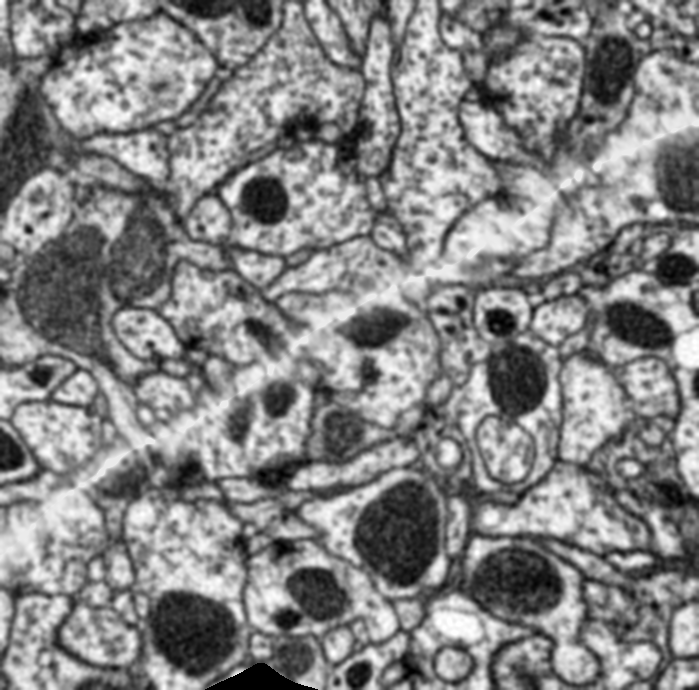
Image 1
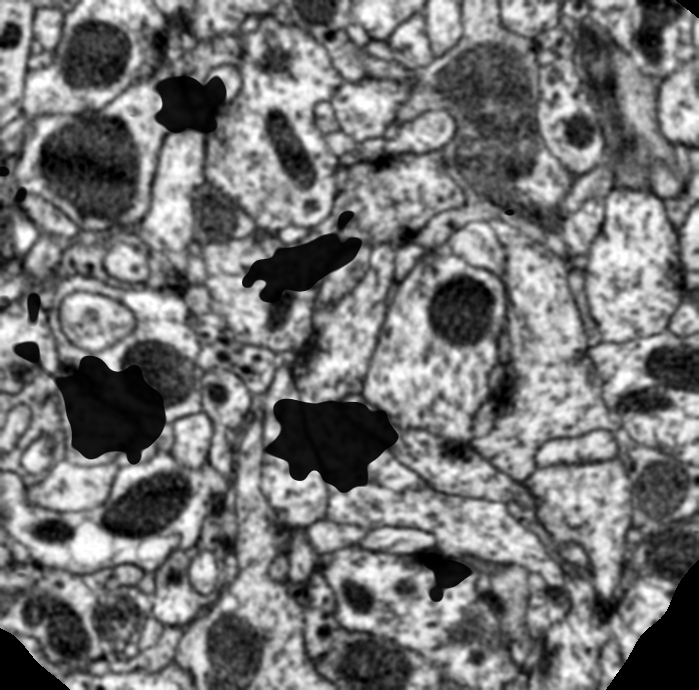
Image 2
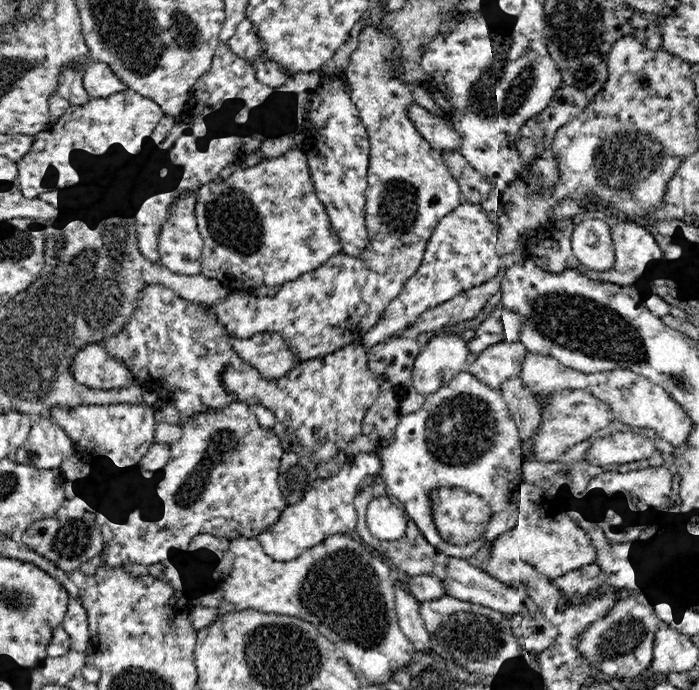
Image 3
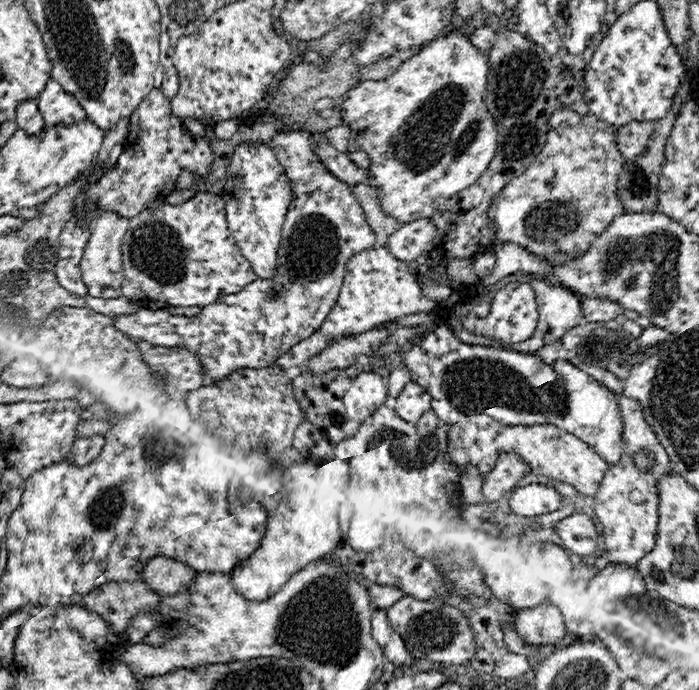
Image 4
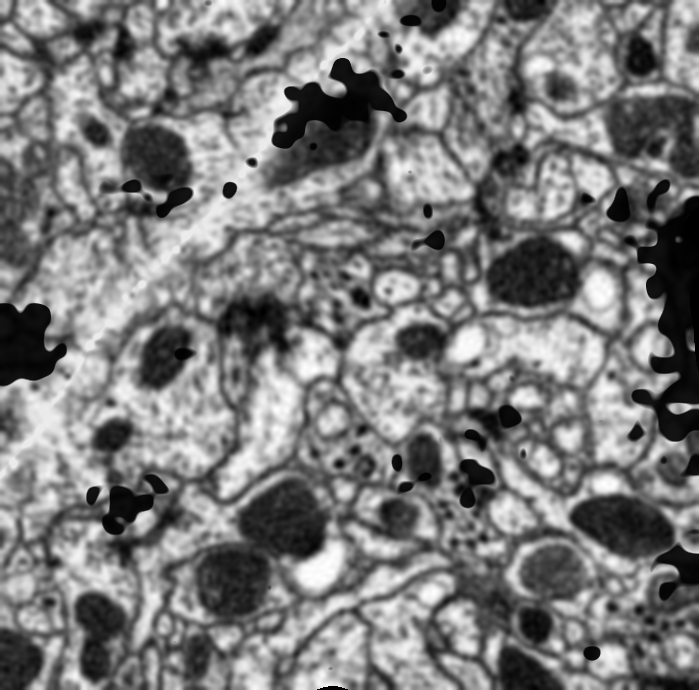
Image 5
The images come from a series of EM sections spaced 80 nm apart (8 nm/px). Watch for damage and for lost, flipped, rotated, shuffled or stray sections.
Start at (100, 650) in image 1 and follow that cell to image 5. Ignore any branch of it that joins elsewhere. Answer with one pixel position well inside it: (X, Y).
(32, 618)

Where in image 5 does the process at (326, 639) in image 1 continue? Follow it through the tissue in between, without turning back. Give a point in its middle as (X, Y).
(225, 639)

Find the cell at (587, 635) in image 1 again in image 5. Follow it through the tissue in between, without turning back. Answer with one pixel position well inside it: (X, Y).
(459, 622)

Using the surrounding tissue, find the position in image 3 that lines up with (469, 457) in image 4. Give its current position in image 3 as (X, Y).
(529, 405)

